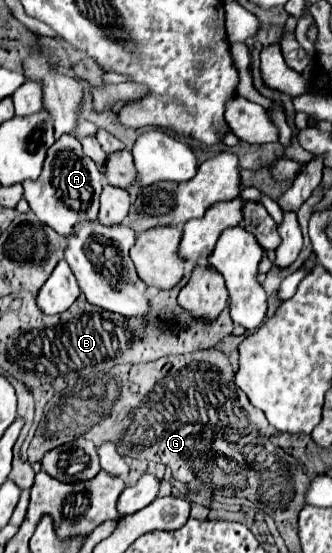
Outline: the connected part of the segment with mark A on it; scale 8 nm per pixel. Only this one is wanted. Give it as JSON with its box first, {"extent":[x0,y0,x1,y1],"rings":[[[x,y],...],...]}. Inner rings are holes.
{"extent":[25,134,103,236],"rings":[[[71,134],[71,136],[61,136],[55,140],[55,144],[49,148],[43,172],[39,180],[25,180],[25,200],[33,208],[35,216],[51,226],[55,232],[61,236],[69,236],[73,232],[73,226],[79,220],[95,220],[99,212],[99,194],[103,188],[103,174],[99,166],[83,154],[81,142]]]}

